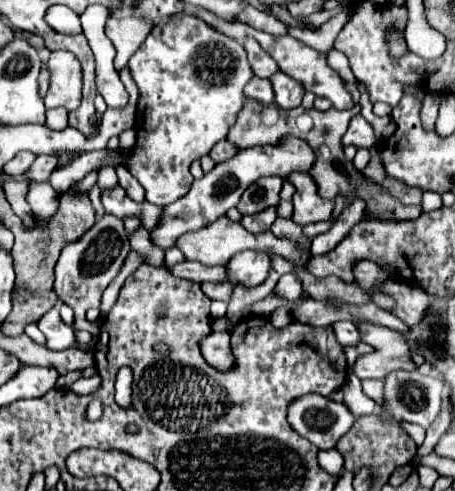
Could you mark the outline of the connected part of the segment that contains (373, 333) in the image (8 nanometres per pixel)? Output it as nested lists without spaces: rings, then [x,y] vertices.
[[[358,322],[358,332],[360,340],[376,346],[374,354],[364,354],[358,356],[352,372],[364,380],[364,378],[378,378],[384,380],[384,376],[392,370],[414,370],[414,362],[410,358],[410,350],[406,340],[392,328],[372,324],[372,322]]]

